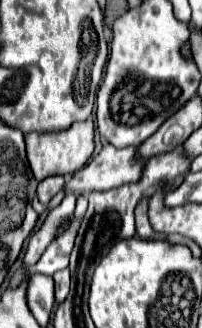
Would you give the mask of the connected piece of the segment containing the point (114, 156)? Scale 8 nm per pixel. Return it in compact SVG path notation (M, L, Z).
M104 144L104 148L100 150L100 154L90 160L84 168L80 168L76 174L72 174L64 186L64 194L74 192L76 196L88 196L92 190L108 190L110 186L122 186L124 182L136 182L140 178L144 160L136 158L136 148L128 146L128 148L114 148L112 144Z

